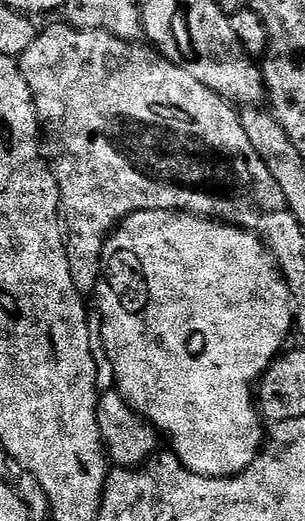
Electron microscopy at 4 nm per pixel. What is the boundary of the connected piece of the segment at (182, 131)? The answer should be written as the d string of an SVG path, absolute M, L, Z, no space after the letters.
M61 22L61 24L52 24L45 32L43 29L37 34L34 42L18 58L20 73L26 78L30 86L30 94L34 98L36 117L42 125L43 135L47 143L49 140L53 150L56 151L54 171L60 191L60 216L65 235L64 248L68 251L69 260L99 261L104 255L104 244L108 241L108 237L119 228L122 221L138 212L150 210L185 212L190 216L203 216L205 219L244 228L260 235L265 241L269 240L270 234L278 230L278 222L288 210L288 203L282 188L277 181L273 180L269 167L262 162L261 156L250 144L250 138L247 137L245 128L241 124L239 111L229 101L223 100L217 92L211 92L206 86L202 86L186 69L180 67L179 63L161 58L149 51L147 47L144 47L145 49L136 47L140 46L126 40L119 40L109 32L73 28L71 24Z

